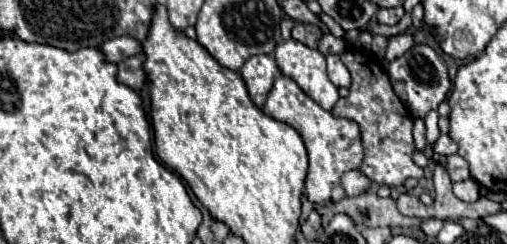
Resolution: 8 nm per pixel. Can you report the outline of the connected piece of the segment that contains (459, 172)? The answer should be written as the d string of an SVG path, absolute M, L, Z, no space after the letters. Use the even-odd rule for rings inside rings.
M448 155L448 157L446 157L446 165L444 165L444 169L446 169L446 173L450 175L452 183L470 179L468 163L466 163L466 159L462 159L460 155Z

